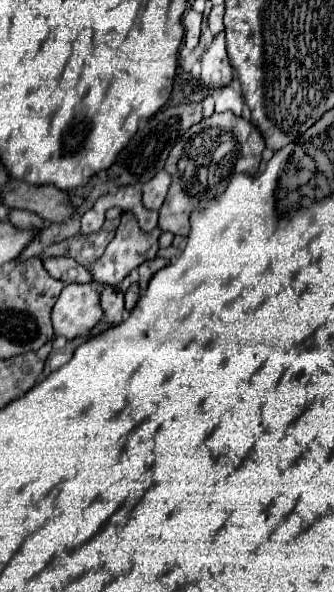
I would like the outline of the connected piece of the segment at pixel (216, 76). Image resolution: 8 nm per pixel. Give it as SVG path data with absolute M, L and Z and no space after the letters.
M225 33L213 37L213 43L201 57L199 85L207 89L219 89L231 83L231 65L225 51Z

